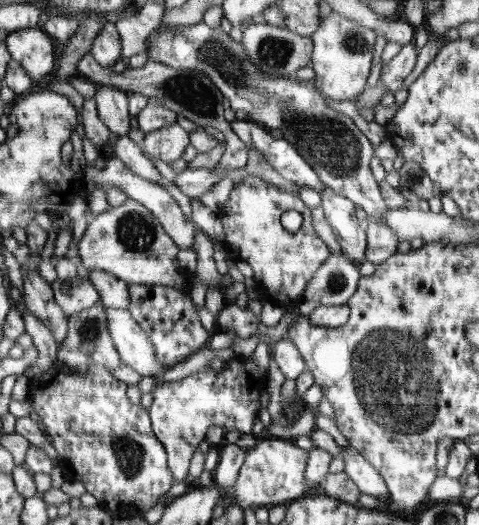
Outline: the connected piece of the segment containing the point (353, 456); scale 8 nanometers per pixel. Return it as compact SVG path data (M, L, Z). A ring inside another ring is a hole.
M340 447L346 463L346 474L358 486L361 494L374 498L386 498L389 495L387 484L380 473L355 448Z

